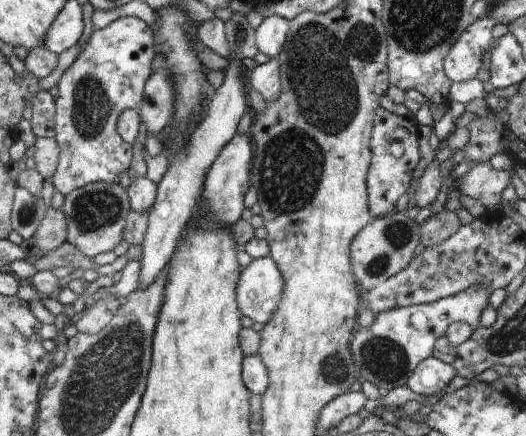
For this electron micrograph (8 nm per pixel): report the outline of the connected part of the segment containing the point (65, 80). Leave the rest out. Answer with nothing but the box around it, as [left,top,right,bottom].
[52,17,157,196]

